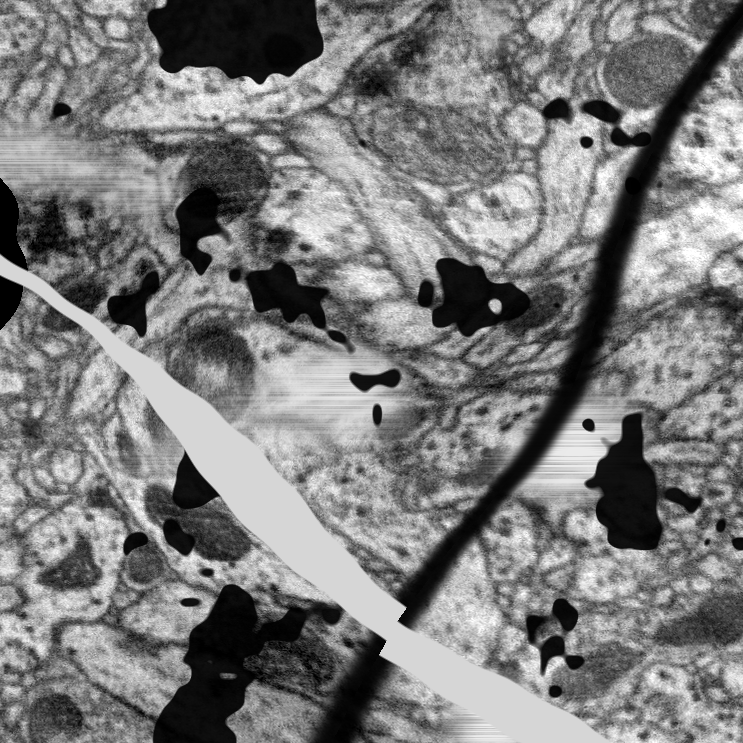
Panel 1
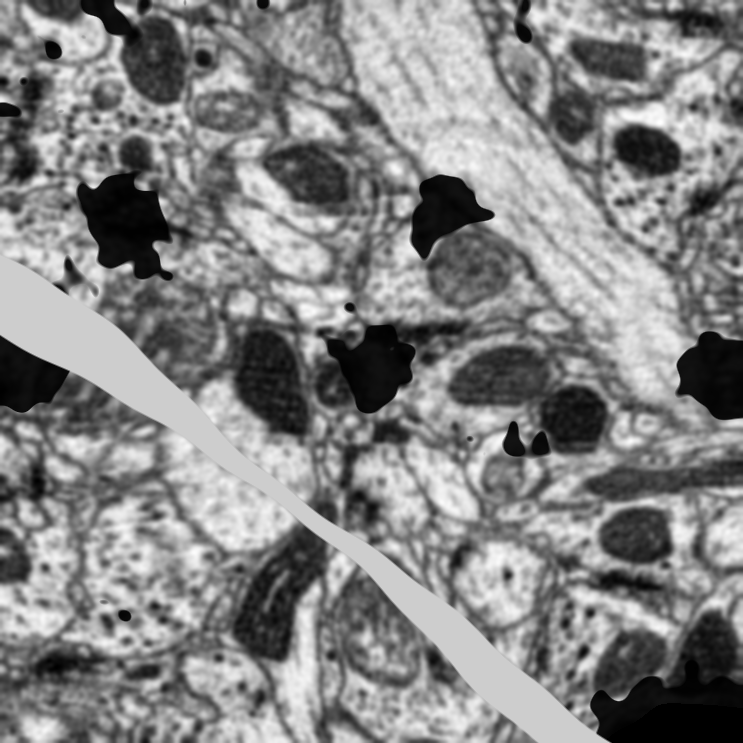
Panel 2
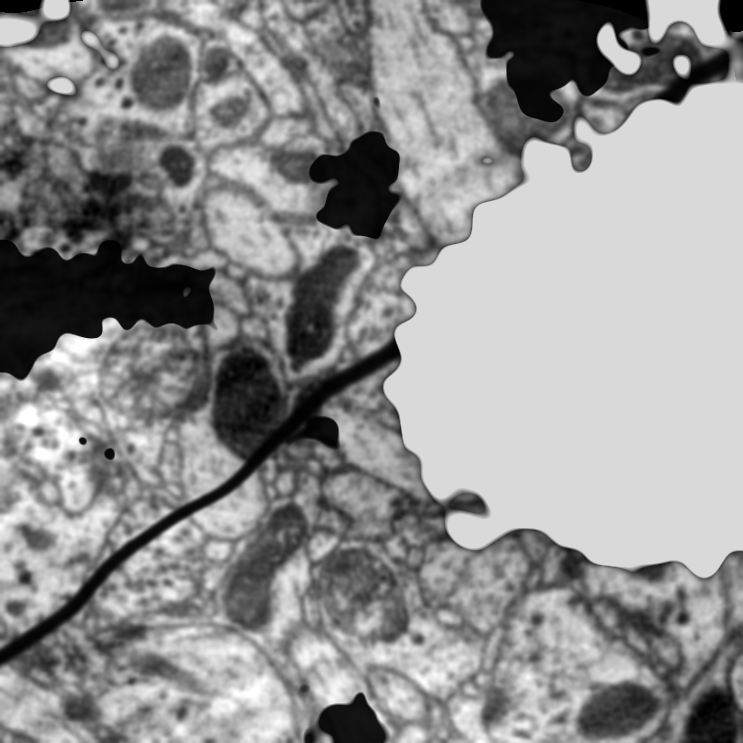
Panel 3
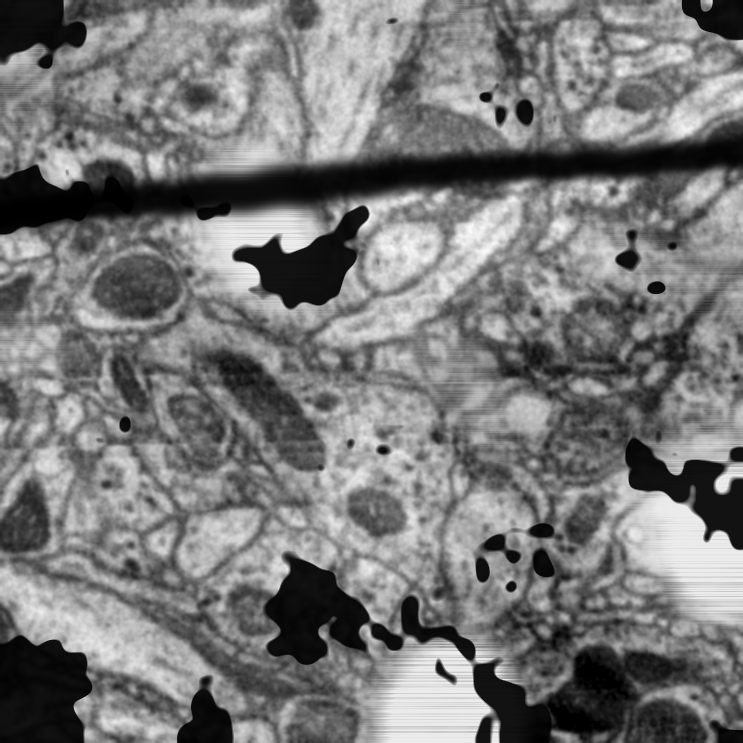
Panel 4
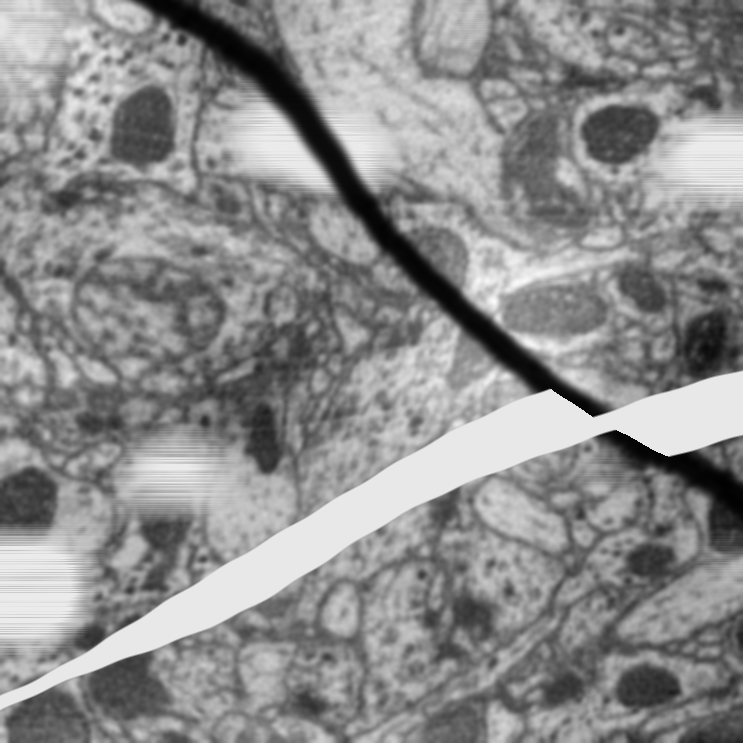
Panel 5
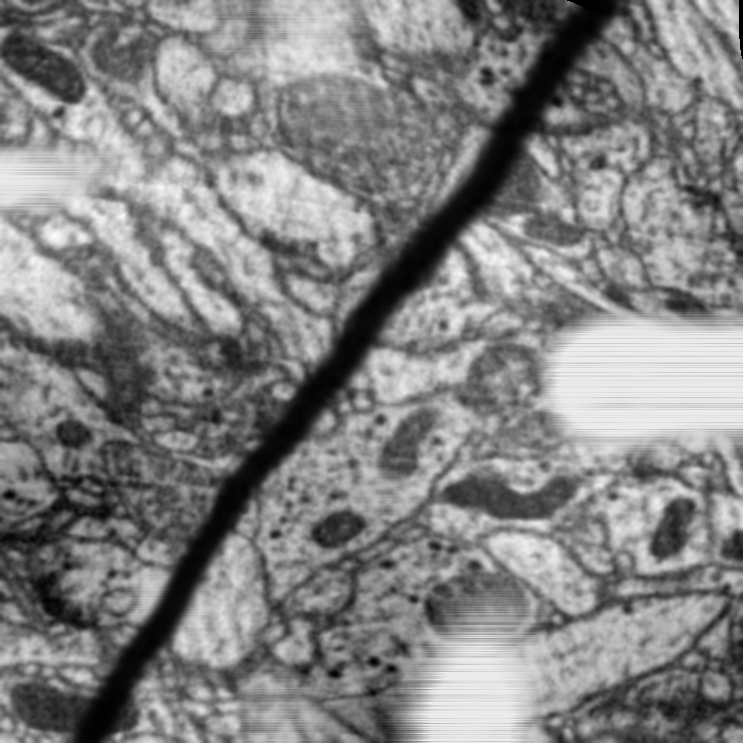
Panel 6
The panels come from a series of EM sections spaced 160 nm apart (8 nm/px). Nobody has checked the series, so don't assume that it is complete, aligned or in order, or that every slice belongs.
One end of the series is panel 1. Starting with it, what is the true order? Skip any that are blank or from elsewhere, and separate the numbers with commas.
1, 6, 4, 5, 2, 3

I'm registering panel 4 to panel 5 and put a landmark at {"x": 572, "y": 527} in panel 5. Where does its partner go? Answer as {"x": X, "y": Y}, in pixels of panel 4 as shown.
{"x": 187, "y": 523}

